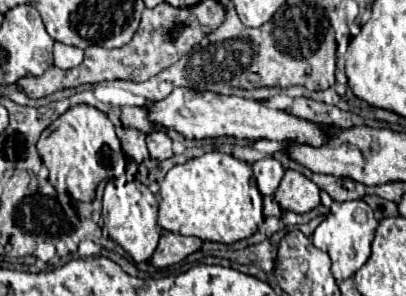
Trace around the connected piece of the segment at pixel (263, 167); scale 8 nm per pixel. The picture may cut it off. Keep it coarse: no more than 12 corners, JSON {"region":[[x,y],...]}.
{"region":[[273,157],[251,165],[261,195],[273,195],[285,173]]}

